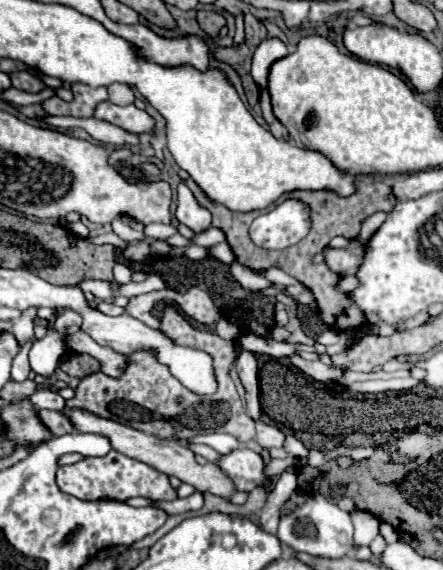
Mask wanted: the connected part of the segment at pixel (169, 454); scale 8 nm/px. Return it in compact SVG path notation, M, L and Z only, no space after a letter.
M64 408L62 414L72 422L72 426L78 430L78 432L90 432L90 434L100 434L100 436L106 436L110 440L110 446L112 450L120 452L120 454L126 454L128 458L134 458L138 462L144 462L148 466L152 466L154 470L166 474L166 476L176 476L180 478L182 482L186 484L192 484L198 492L210 492L210 494L216 494L216 496L222 496L226 500L230 500L232 504L244 504L246 502L246 494L244 492L238 492L234 486L232 486L232 480L216 466L216 464L204 464L200 466L194 458L194 454L184 448L182 444L178 444L176 440L162 440L162 438L156 438L152 434L144 434L140 430L132 430L130 426L124 426L120 422L112 422L108 418L102 418L102 416L96 416L88 410L80 410L80 408Z

